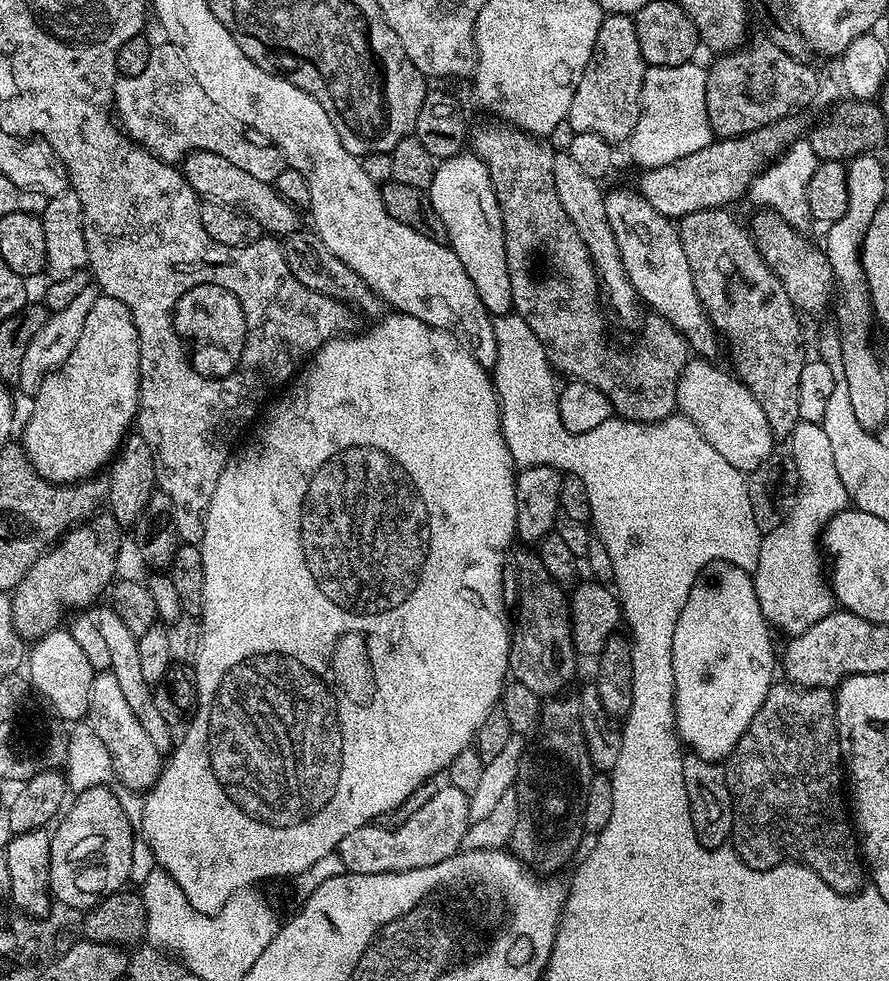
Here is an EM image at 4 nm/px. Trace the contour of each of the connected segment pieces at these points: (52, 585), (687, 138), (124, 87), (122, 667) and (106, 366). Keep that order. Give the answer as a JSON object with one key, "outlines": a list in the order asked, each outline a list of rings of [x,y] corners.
{"outlines":[[[[97,514],[65,532],[44,555],[32,563],[30,570],[11,593],[12,630],[21,640],[35,642],[48,632],[57,631],[61,627],[60,619],[63,618],[66,608],[84,608],[87,604],[94,603],[102,592],[109,591],[117,575],[115,572],[116,559],[120,556],[120,532],[122,526],[114,517],[110,514]]],[[[696,62],[645,67],[638,122],[626,141],[637,169],[657,168],[678,162],[678,158],[686,158],[686,154],[698,154],[698,150],[713,143],[714,133],[706,114],[707,77],[707,71],[699,68]]],[[[157,43],[146,70],[142,70],[142,74],[120,76],[112,88],[112,98],[119,127],[128,139],[141,144],[160,160],[176,162],[190,152],[222,154],[222,158],[230,158],[234,166],[267,184],[275,184],[286,166],[284,156],[275,146],[247,140],[245,133],[206,98],[206,90],[198,86],[198,78],[194,78],[186,58],[175,44]]],[[[104,606],[96,614],[96,626],[98,634],[102,638],[104,650],[108,656],[107,664],[121,687],[122,694],[125,695],[126,702],[129,703],[130,710],[134,716],[138,718],[138,723],[142,726],[142,730],[146,730],[146,734],[150,737],[150,742],[154,742],[154,746],[161,754],[167,753],[174,744],[174,729],[166,726],[166,721],[159,715],[157,707],[153,700],[153,687],[146,682],[143,677],[136,636],[130,633],[130,630],[123,625],[122,618],[119,618],[117,612],[110,606]]],[[[97,295],[94,306],[90,306],[90,314],[86,314],[86,326],[82,326],[74,350],[70,350],[70,356],[41,382],[33,400],[36,401],[32,404],[32,413],[24,424],[22,447],[36,473],[51,484],[75,484],[77,480],[97,475],[100,467],[104,463],[105,467],[119,453],[140,408],[138,330],[125,304],[118,302],[118,298]]]]}

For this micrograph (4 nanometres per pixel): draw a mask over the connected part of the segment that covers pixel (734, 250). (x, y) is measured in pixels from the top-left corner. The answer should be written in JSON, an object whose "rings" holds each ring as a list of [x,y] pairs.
{"rings":[[[703,208],[697,212],[686,214],[679,221],[680,241],[682,242],[682,250],[686,250],[686,262],[690,262],[690,274],[694,278],[694,290],[698,290],[698,298],[702,302],[702,306],[708,315],[708,321],[712,323],[712,327],[716,329],[717,333],[728,343],[728,352],[732,355],[732,364],[735,375],[738,377],[740,383],[748,387],[754,394],[754,398],[758,402],[758,406],[762,406],[762,414],[766,414],[766,422],[770,422],[770,430],[773,437],[784,438],[791,437],[794,426],[799,422],[800,415],[798,414],[798,378],[802,378],[802,366],[806,359],[806,353],[800,349],[800,320],[798,309],[792,300],[786,294],[786,290],[782,286],[779,278],[772,273],[772,267],[760,257],[760,252],[756,249],[756,244],[753,243],[751,235],[743,228],[736,224],[734,217],[728,213],[724,208]]]}

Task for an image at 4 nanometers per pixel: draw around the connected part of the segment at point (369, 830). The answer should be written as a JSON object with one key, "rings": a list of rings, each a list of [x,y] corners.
{"rings":[[[451,786],[443,787],[438,789],[437,792],[433,791],[428,799],[422,802],[422,806],[418,806],[418,810],[414,810],[414,814],[410,814],[410,818],[406,818],[406,822],[402,822],[402,826],[382,828],[379,823],[373,822],[363,824],[358,830],[346,834],[346,838],[342,838],[338,849],[341,864],[339,867],[345,872],[353,872],[354,874],[405,872],[422,866],[434,866],[446,858],[455,856],[457,852],[461,851],[460,843],[470,823],[468,819],[469,793]]]}

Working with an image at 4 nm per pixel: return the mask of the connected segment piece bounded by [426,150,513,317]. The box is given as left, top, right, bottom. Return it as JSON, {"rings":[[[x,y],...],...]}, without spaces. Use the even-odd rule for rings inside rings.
{"rings":[[[471,151],[439,161],[426,198],[444,227],[446,243],[462,262],[462,270],[470,274],[470,282],[482,300],[482,306],[493,317],[513,311],[510,274],[506,266],[506,238],[502,226],[502,210],[490,182],[486,166]]]}

